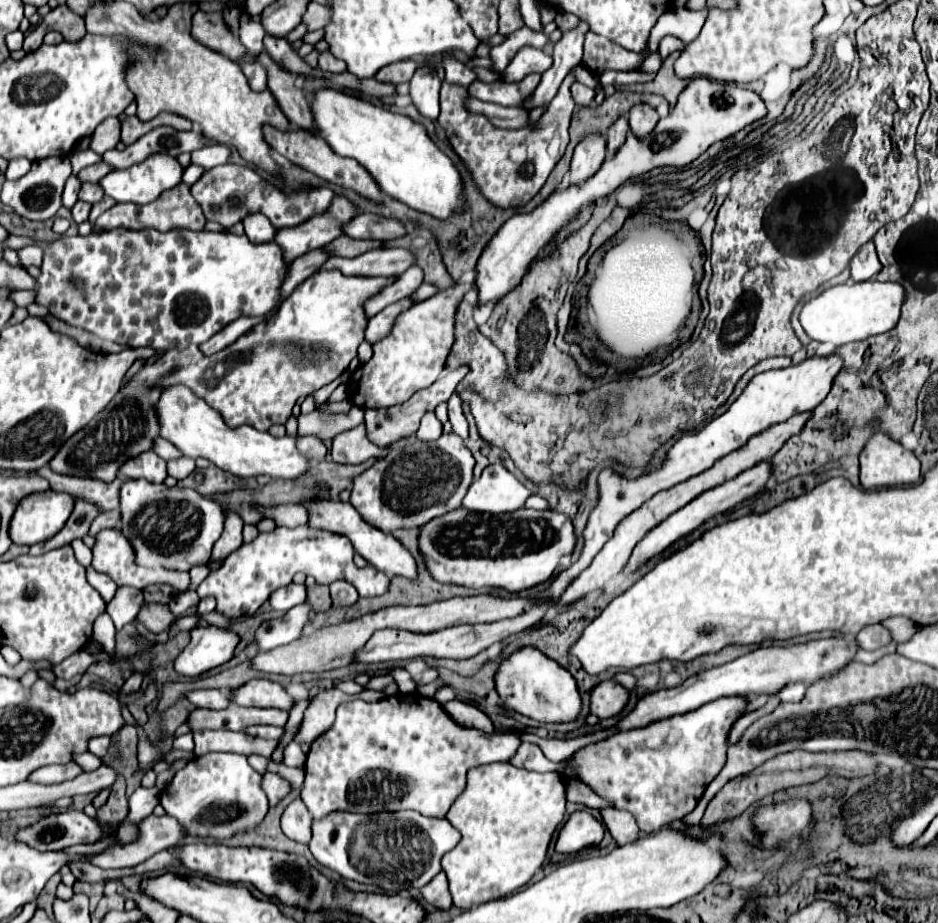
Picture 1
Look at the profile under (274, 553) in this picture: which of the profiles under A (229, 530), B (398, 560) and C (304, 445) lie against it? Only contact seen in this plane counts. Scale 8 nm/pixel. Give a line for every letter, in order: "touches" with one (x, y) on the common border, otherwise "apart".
A: touches (232, 551)
B: touches (337, 533)
C: apart

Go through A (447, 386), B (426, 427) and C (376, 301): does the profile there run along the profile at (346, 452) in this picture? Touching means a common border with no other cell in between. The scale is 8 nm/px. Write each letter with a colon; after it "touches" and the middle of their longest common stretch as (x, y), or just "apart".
A: touches (370, 441)
B: apart
C: apart

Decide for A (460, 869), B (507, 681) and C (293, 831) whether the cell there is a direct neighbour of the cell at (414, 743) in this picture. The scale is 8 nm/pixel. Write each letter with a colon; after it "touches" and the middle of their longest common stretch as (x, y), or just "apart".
A: touches (465, 780)
B: apart
C: touches (306, 808)

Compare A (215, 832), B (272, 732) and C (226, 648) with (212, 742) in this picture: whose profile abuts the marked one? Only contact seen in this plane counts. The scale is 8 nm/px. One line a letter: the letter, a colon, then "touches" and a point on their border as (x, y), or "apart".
A: touches (221, 751)
B: touches (260, 737)
C: apart

